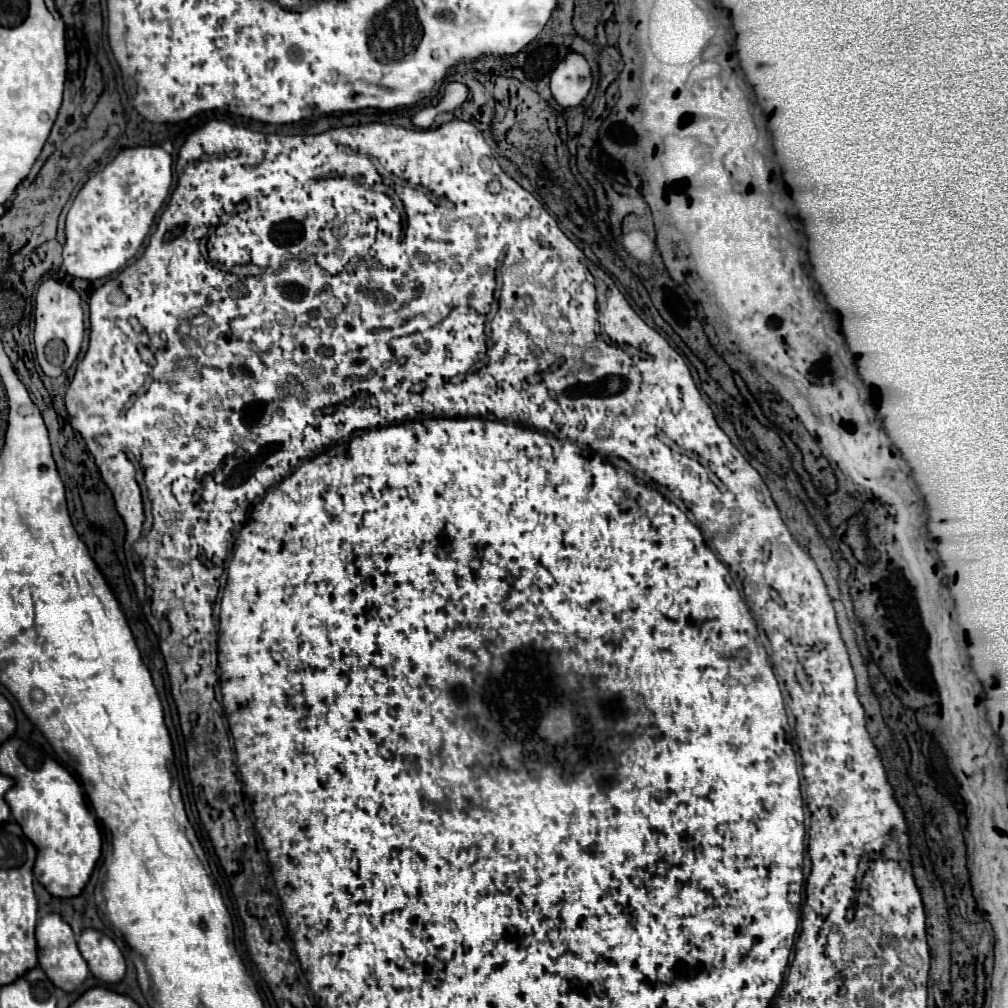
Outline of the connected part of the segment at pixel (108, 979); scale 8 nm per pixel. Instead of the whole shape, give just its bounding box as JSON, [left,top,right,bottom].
[79,929,125,983]

